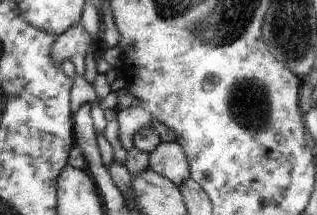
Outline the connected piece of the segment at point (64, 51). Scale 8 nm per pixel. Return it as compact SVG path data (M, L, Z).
M81 22L61 33L51 48L51 57L55 63L62 63L66 59L75 65L77 75L86 74L86 54L93 45L92 36L86 31Z

